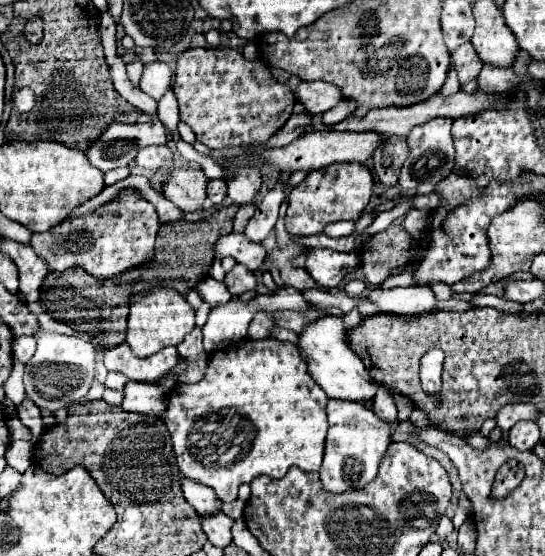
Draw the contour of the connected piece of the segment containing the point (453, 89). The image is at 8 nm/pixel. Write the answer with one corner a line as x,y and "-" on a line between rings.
449,69
447,81
445,81
441,93
443,93
443,95
451,95
451,93
457,93
459,89
461,89
461,83
459,83
459,79
457,79
457,73
455,73
455,69

